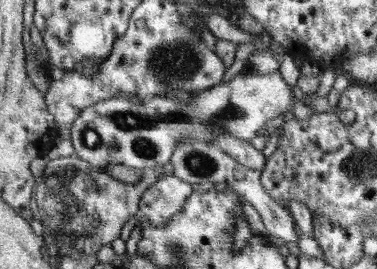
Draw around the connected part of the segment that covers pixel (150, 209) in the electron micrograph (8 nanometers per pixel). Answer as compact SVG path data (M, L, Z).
M166 168L165 175L143 193L139 202L140 214L157 226L167 225L175 213L182 212L192 192L191 183Z

